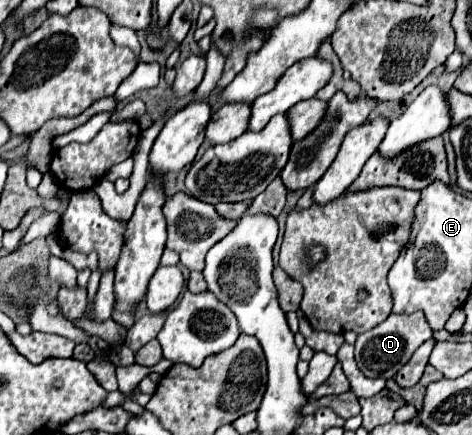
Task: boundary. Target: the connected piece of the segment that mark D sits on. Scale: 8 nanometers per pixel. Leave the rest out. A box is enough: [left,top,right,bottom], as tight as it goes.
[354,313,432,379]

